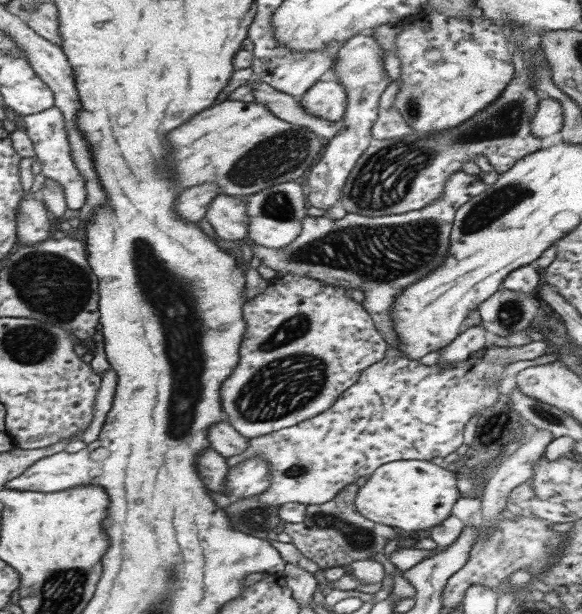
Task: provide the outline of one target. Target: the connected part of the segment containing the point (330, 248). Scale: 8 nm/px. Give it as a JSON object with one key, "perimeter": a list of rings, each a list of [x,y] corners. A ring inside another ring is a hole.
{"perimeter":[[[462,170],[455,171],[446,178],[441,196],[420,209],[380,217],[368,217],[348,212],[341,219],[333,219],[327,215],[318,217],[306,215],[301,219],[300,235],[290,245],[280,247],[280,249],[268,249],[268,247],[249,244],[250,251],[252,251],[252,256],[260,260],[260,264],[274,270],[277,276],[294,274],[337,285],[348,291],[358,289],[364,292],[362,308],[371,317],[376,331],[390,347],[390,345],[399,343],[391,318],[391,308],[396,295],[404,288],[408,288],[410,283],[414,283],[422,275],[428,275],[428,271],[436,270],[436,267],[442,264],[442,260],[446,258],[446,251],[448,251],[449,233],[455,211],[468,199],[482,193],[486,186],[475,175],[469,175]]]}

